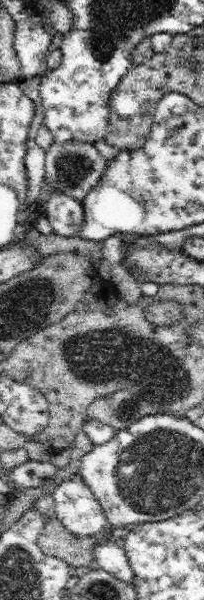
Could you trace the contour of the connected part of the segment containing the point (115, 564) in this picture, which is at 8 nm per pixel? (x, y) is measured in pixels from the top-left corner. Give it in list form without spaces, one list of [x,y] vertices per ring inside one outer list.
[[[109,536],[101,540],[94,547],[94,565],[103,568],[115,578],[125,583],[134,583],[134,575],[131,569],[126,551],[115,544],[115,539]]]

